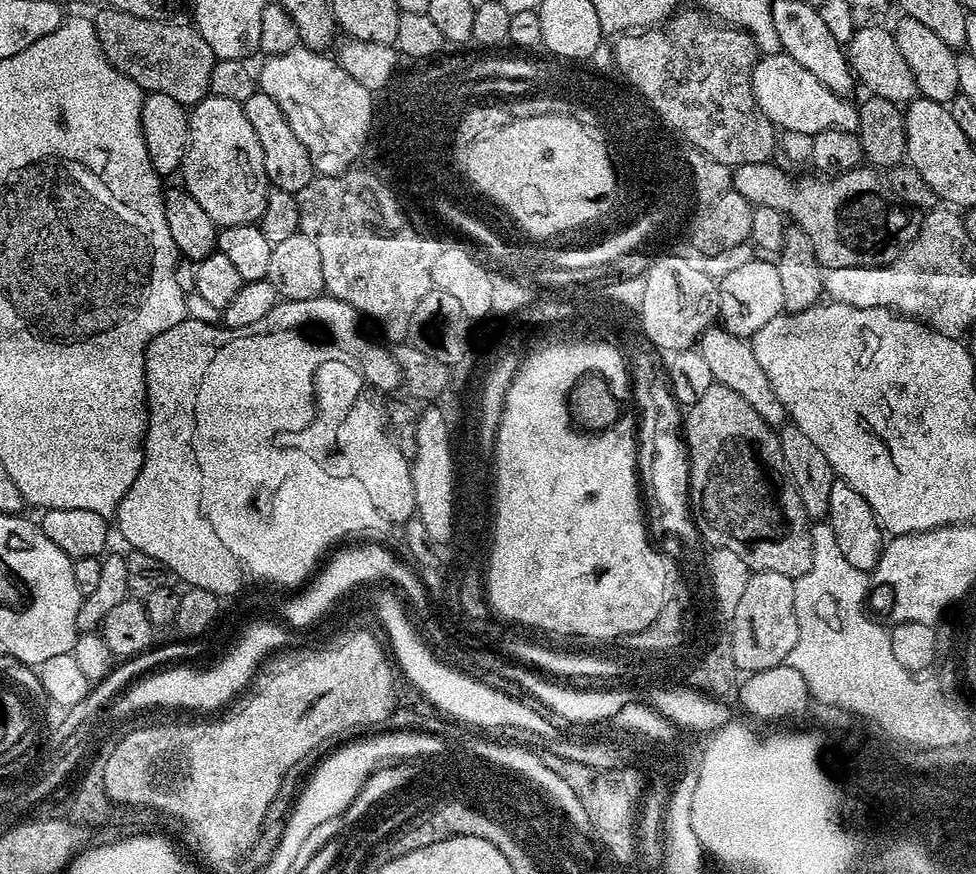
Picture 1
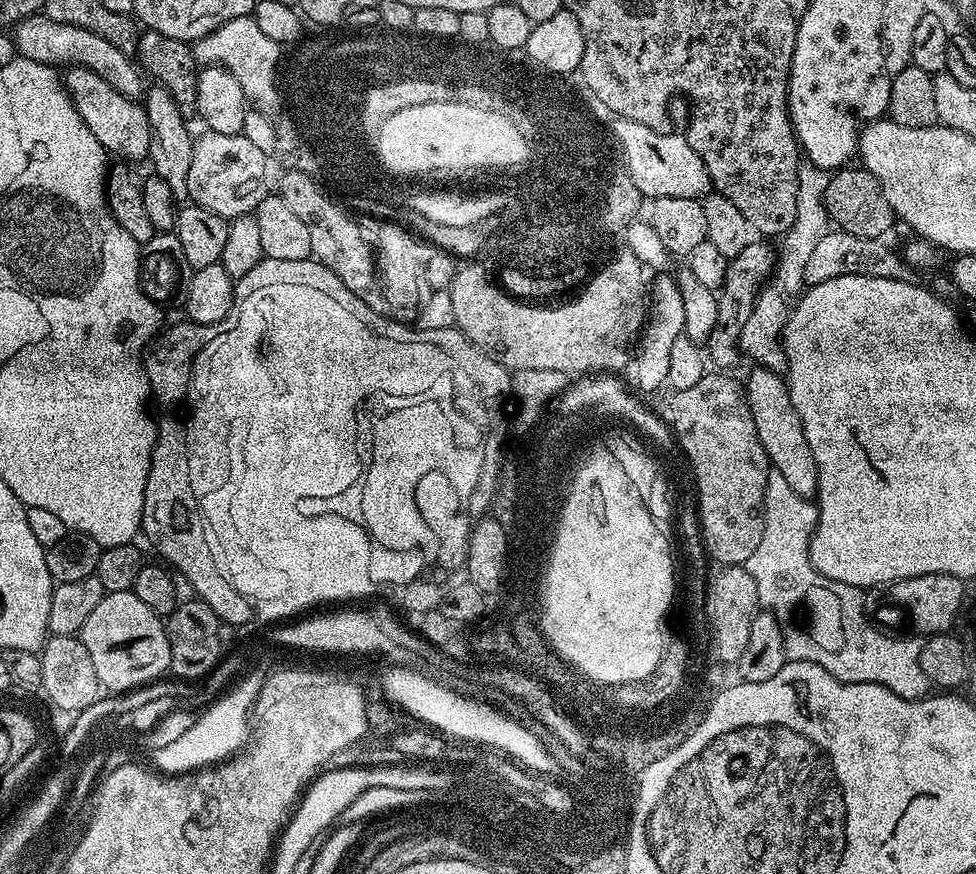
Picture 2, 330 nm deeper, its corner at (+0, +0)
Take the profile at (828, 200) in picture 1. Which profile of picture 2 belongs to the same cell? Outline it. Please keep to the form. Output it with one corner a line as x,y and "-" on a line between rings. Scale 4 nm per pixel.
617,119
616,125
611,125
610,132
616,135
616,140
620,143
622,163
628,171
628,176
634,180
634,186
644,198
694,198
700,200
713,191
712,179
702,162
702,158
688,144
683,135
672,136
671,131
655,132
650,130
650,126
642,126
633,120

